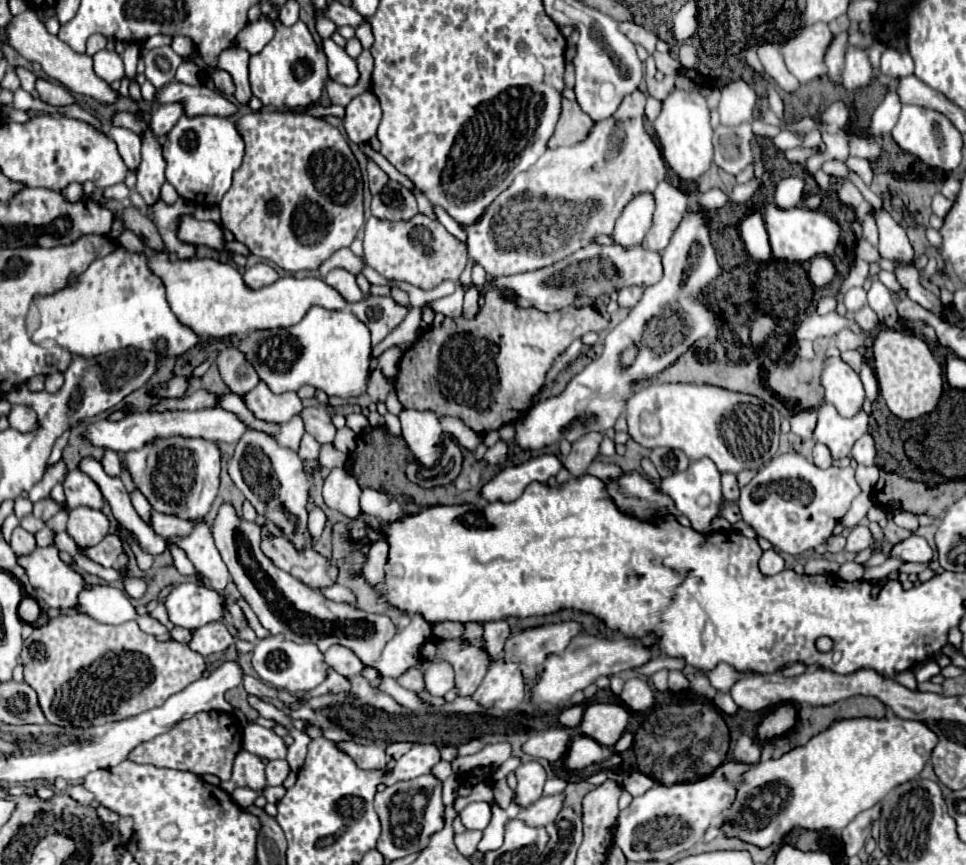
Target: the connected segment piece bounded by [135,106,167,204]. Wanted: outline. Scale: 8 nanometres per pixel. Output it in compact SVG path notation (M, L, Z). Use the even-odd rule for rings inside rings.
M137 108L135 112L137 120L143 120L147 126L141 132L141 164L137 168L137 192L143 196L147 204L155 202L159 198L159 190L165 184L165 156L163 146L159 144L157 134L149 126L151 112L145 108Z

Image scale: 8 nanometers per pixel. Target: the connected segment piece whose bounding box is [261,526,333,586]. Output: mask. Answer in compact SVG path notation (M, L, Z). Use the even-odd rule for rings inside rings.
M261 526L261 550L277 568L299 578L307 586L333 584L333 574L321 556L311 550L297 552L291 542L281 538L281 534L271 532L267 526Z

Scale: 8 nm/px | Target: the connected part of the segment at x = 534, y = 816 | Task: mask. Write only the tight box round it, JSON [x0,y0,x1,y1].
[515,794,563,828]

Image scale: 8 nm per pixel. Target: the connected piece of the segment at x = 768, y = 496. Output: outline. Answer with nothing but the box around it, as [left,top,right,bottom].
[737,454,861,554]

